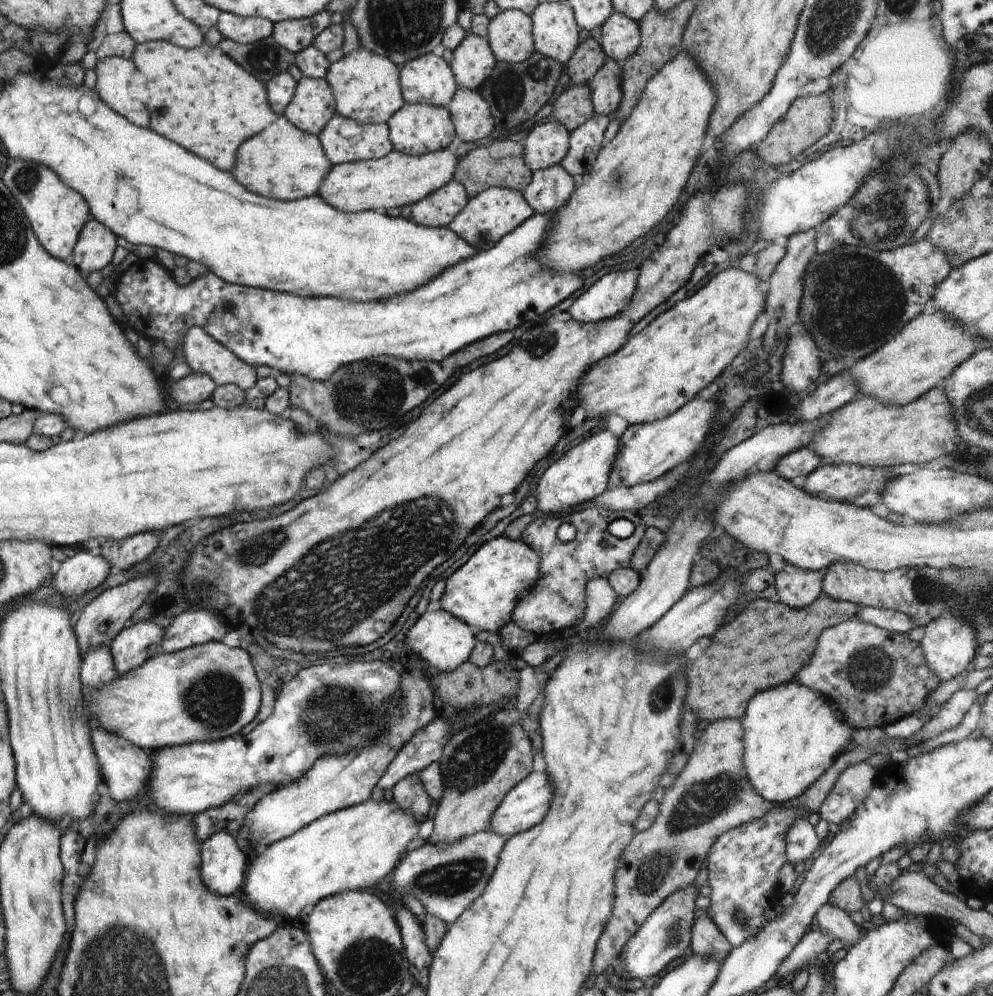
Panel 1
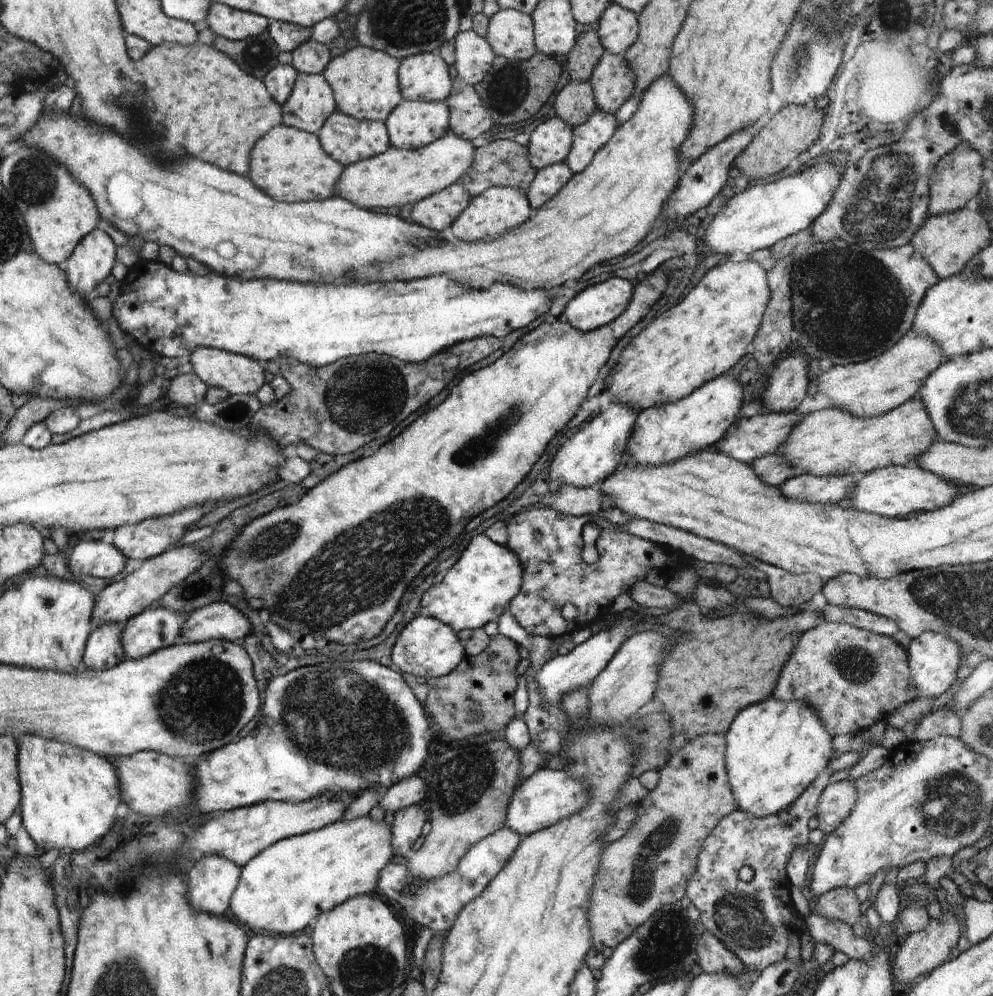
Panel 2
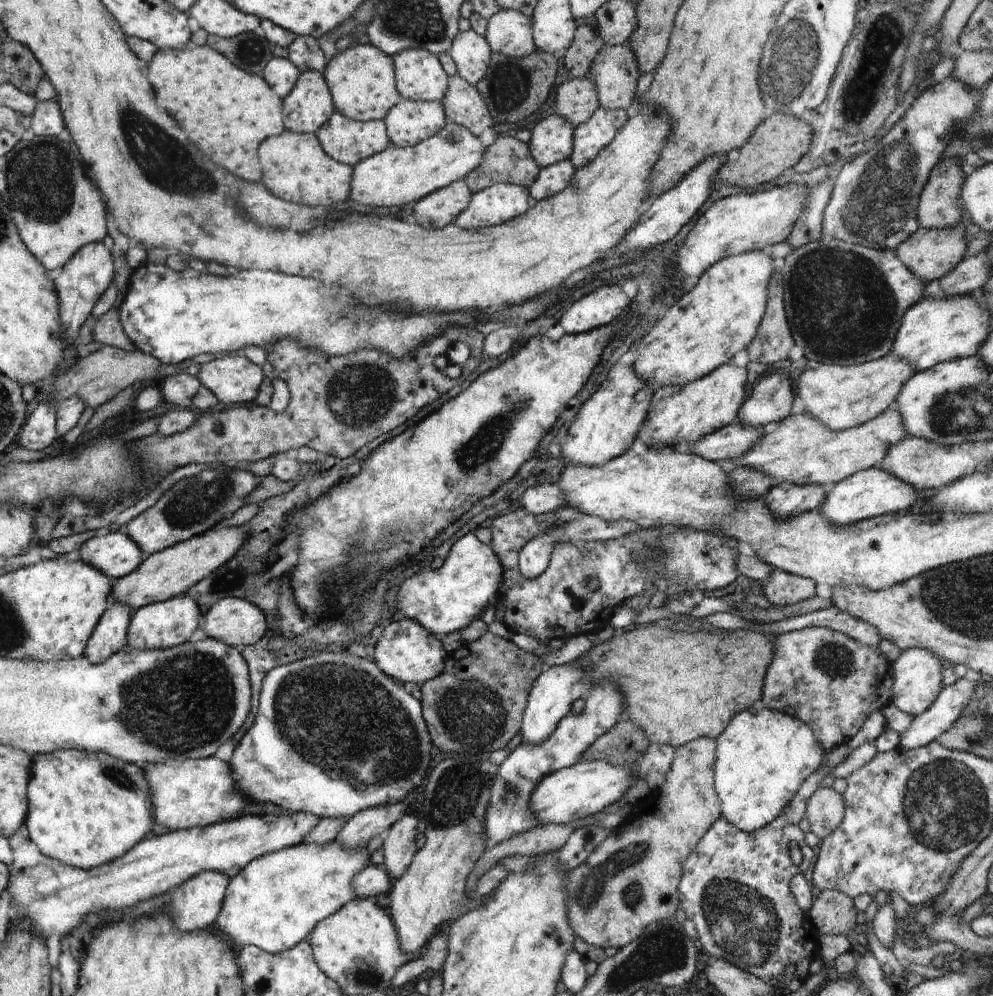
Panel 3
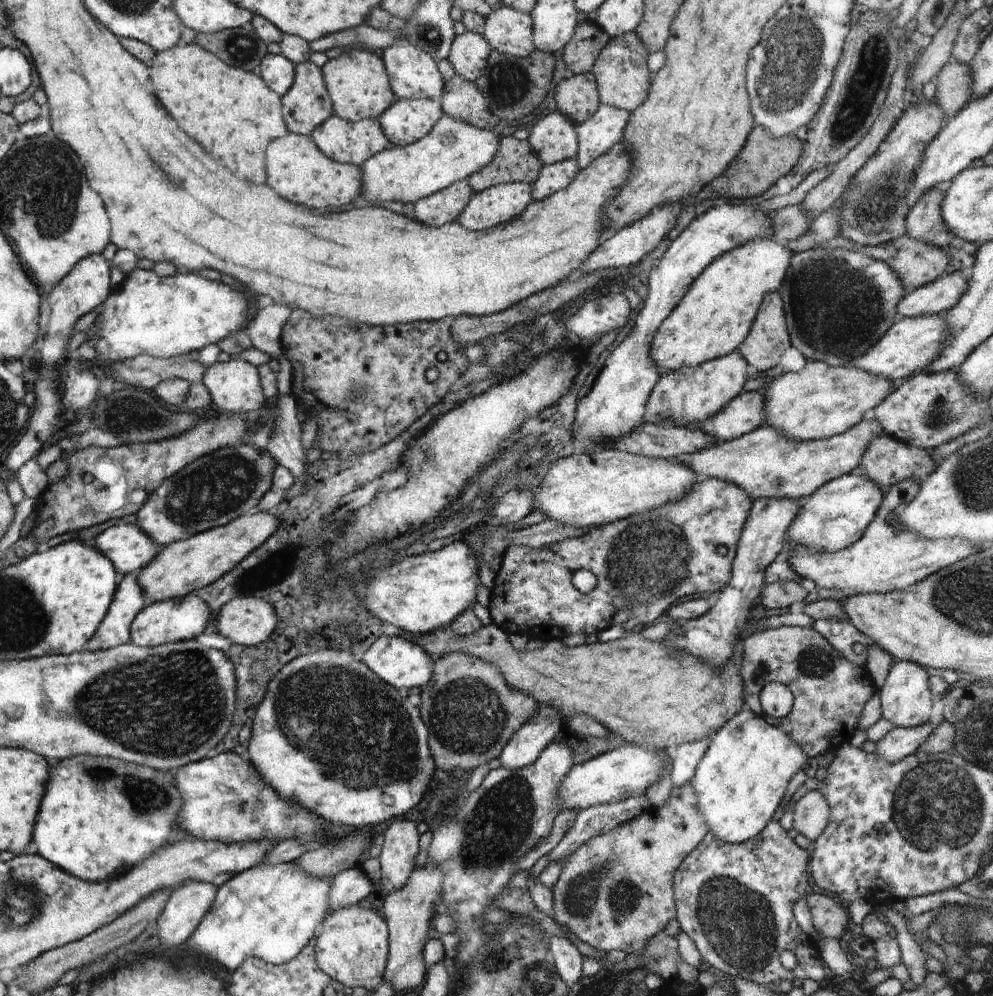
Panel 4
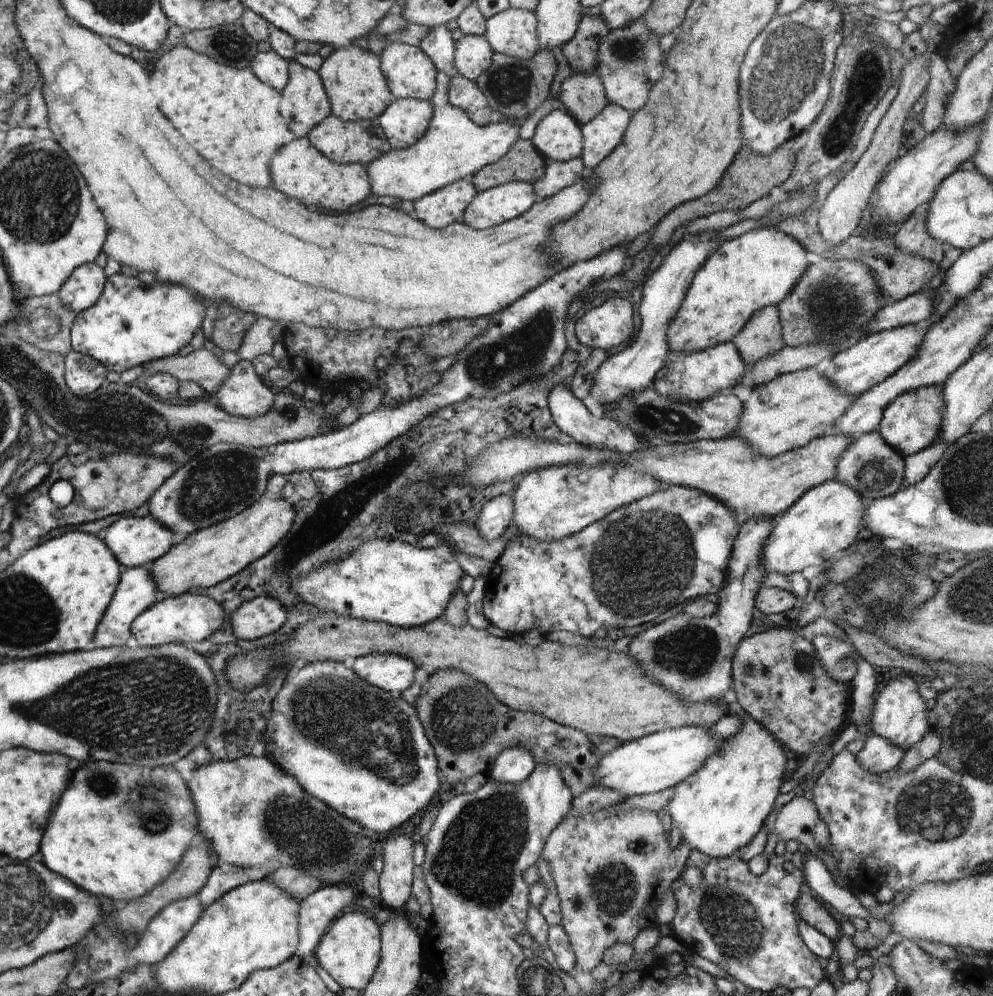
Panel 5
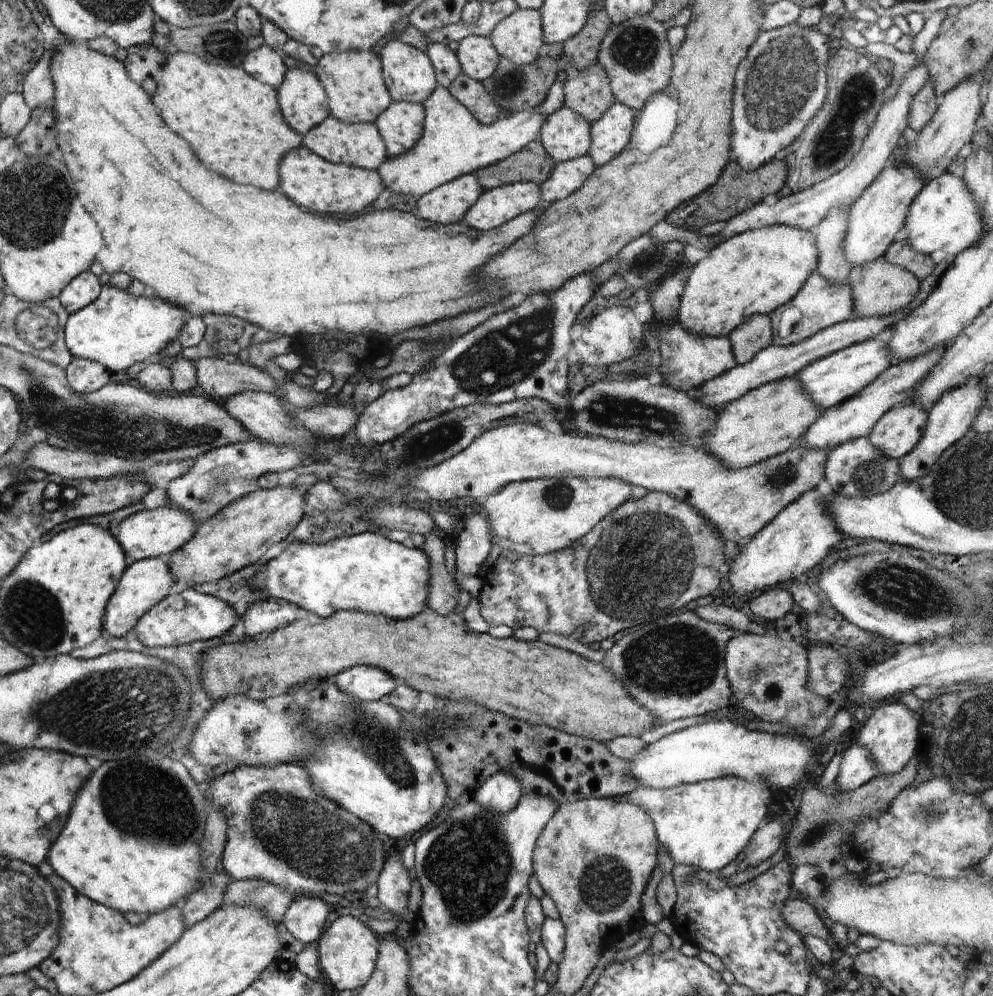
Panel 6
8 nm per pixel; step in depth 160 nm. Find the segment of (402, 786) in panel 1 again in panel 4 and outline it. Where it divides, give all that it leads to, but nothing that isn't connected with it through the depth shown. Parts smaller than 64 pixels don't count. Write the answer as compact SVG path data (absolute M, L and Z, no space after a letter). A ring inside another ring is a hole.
M400 818L383 834L379 855L381 881L384 893L389 893L403 887L417 866L419 833L416 823Z

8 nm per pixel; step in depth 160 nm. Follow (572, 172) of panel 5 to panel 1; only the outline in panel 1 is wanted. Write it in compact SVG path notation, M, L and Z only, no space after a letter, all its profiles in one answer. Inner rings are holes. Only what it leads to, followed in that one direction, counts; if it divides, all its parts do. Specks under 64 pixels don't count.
M560 165L535 170L530 184L522 191L523 197L536 215L556 213L576 188L577 179Z

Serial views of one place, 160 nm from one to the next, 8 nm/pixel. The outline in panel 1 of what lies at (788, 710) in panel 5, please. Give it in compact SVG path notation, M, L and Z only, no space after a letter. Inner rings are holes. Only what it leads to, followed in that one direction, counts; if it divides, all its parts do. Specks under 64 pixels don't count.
M858 618L823 630L818 637L817 647L811 661L796 673L792 681L821 692L834 701L854 730L883 728L902 717L916 713L925 706L926 698L941 682L936 673L927 665L923 648L918 641L912 641L907 634L890 632Z

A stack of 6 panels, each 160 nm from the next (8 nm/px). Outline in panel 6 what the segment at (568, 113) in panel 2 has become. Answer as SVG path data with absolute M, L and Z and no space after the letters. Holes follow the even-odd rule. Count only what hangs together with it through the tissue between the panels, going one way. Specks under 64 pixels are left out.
M597 60L566 79L563 91L565 106L581 114L590 124L616 102L607 72Z

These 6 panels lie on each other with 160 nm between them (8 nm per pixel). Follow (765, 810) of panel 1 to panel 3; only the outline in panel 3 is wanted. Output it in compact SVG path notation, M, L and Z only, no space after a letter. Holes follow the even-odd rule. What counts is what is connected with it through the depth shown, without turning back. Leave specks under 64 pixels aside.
M708 737L676 747L672 768L664 782L664 812L660 816L642 814L628 824L618 826L606 836L606 840L594 846L594 852L588 856L586 862L564 876L564 888L568 898L568 924L588 946L599 950L608 947L622 949L626 944L632 943L632 940L636 940L650 924L656 924L664 917L668 920L676 916L680 903L678 882L682 877L682 866L696 844L722 815L714 784L716 748L715 740Z

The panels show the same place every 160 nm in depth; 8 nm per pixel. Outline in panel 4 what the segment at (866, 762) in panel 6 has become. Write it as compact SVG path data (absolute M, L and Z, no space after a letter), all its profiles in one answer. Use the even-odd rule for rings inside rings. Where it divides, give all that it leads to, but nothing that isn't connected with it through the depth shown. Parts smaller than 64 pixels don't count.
M930 721L915 727L894 726L876 743L876 754L884 757L889 763L905 759L909 754L918 753L937 726L936 722Z

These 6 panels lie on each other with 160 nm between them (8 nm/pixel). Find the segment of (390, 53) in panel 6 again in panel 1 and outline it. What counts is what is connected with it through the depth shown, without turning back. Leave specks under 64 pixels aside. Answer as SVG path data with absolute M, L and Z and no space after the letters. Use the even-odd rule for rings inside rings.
M433 53L409 60L400 69L401 93L406 104L446 107L458 90L451 66Z

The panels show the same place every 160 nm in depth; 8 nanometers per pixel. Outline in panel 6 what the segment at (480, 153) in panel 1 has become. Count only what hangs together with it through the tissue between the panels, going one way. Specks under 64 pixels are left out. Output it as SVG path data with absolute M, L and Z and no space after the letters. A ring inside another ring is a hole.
M534 139L525 147L518 150L518 152L511 154L508 158L491 164L490 166L479 168L474 174L477 176L480 186L487 191L489 188L493 189L504 185L519 183L524 180L532 181L540 185L547 180L554 167L555 162L553 158L544 150L542 143Z

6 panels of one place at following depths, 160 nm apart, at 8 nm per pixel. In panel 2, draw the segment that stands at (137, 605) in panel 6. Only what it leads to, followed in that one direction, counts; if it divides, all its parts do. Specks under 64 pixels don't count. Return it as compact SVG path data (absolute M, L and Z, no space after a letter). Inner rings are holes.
M104 624L91 632L83 653L83 667L87 669L106 669L116 667L127 659L123 647L122 625Z

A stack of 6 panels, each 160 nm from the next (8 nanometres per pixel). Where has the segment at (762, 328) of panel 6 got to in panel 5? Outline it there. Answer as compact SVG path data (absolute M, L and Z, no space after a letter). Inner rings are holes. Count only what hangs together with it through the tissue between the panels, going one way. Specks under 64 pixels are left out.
M768 305L756 311L732 341L748 370L759 361L775 355L785 345L779 310Z

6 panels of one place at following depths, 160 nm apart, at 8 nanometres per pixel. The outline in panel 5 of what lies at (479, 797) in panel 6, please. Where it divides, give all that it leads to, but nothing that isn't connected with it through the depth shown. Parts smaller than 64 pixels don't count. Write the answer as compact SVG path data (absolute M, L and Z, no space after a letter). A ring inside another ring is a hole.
M514 745L500 751L489 779L502 784L518 784L531 775L536 764L530 749L524 745Z

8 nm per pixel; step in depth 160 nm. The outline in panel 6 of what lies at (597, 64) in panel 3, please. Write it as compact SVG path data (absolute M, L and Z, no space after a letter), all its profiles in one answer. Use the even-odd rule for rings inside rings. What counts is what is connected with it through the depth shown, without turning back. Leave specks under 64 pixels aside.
M650 13L612 24L601 42L597 61L607 72L616 102L639 111L652 95L670 84L674 54L666 38L667 30L665 23L654 20Z

